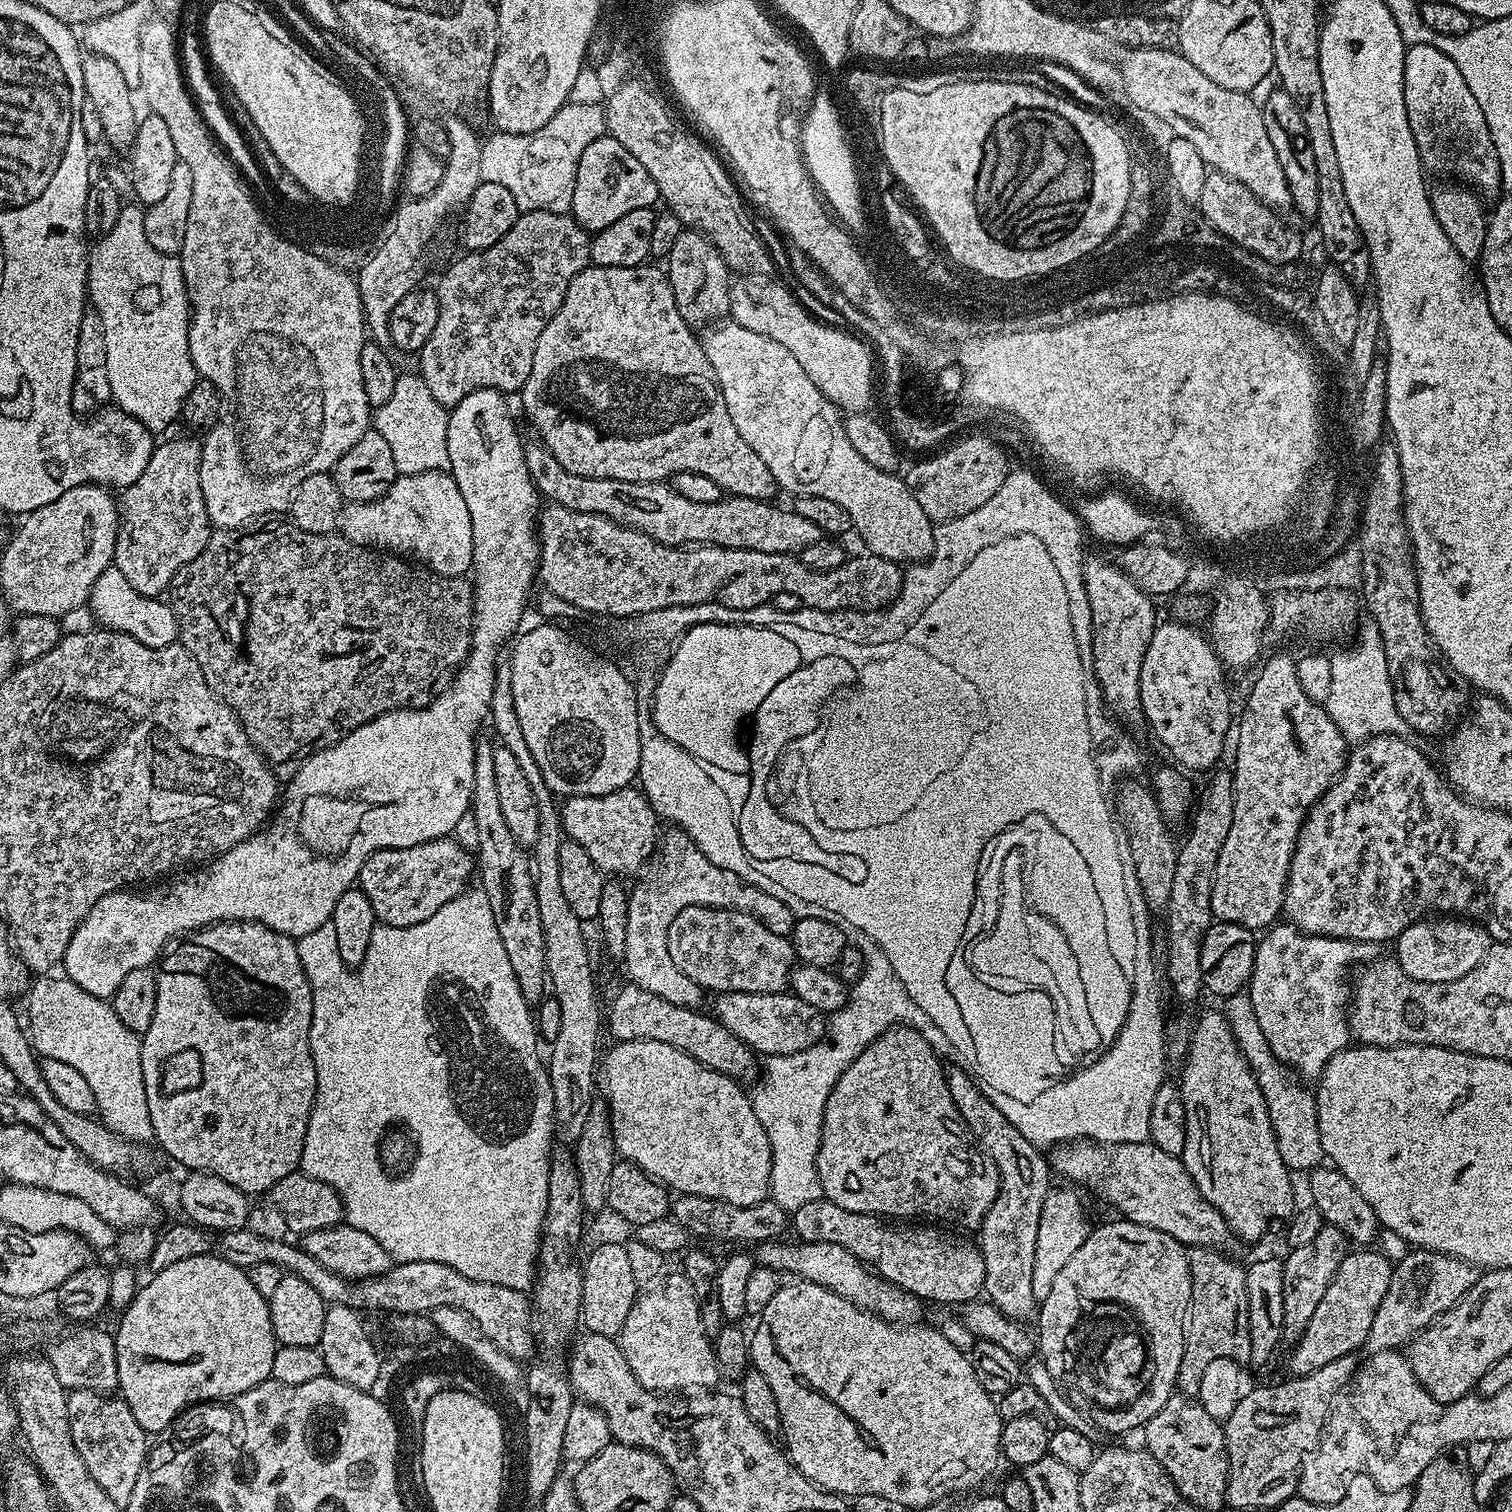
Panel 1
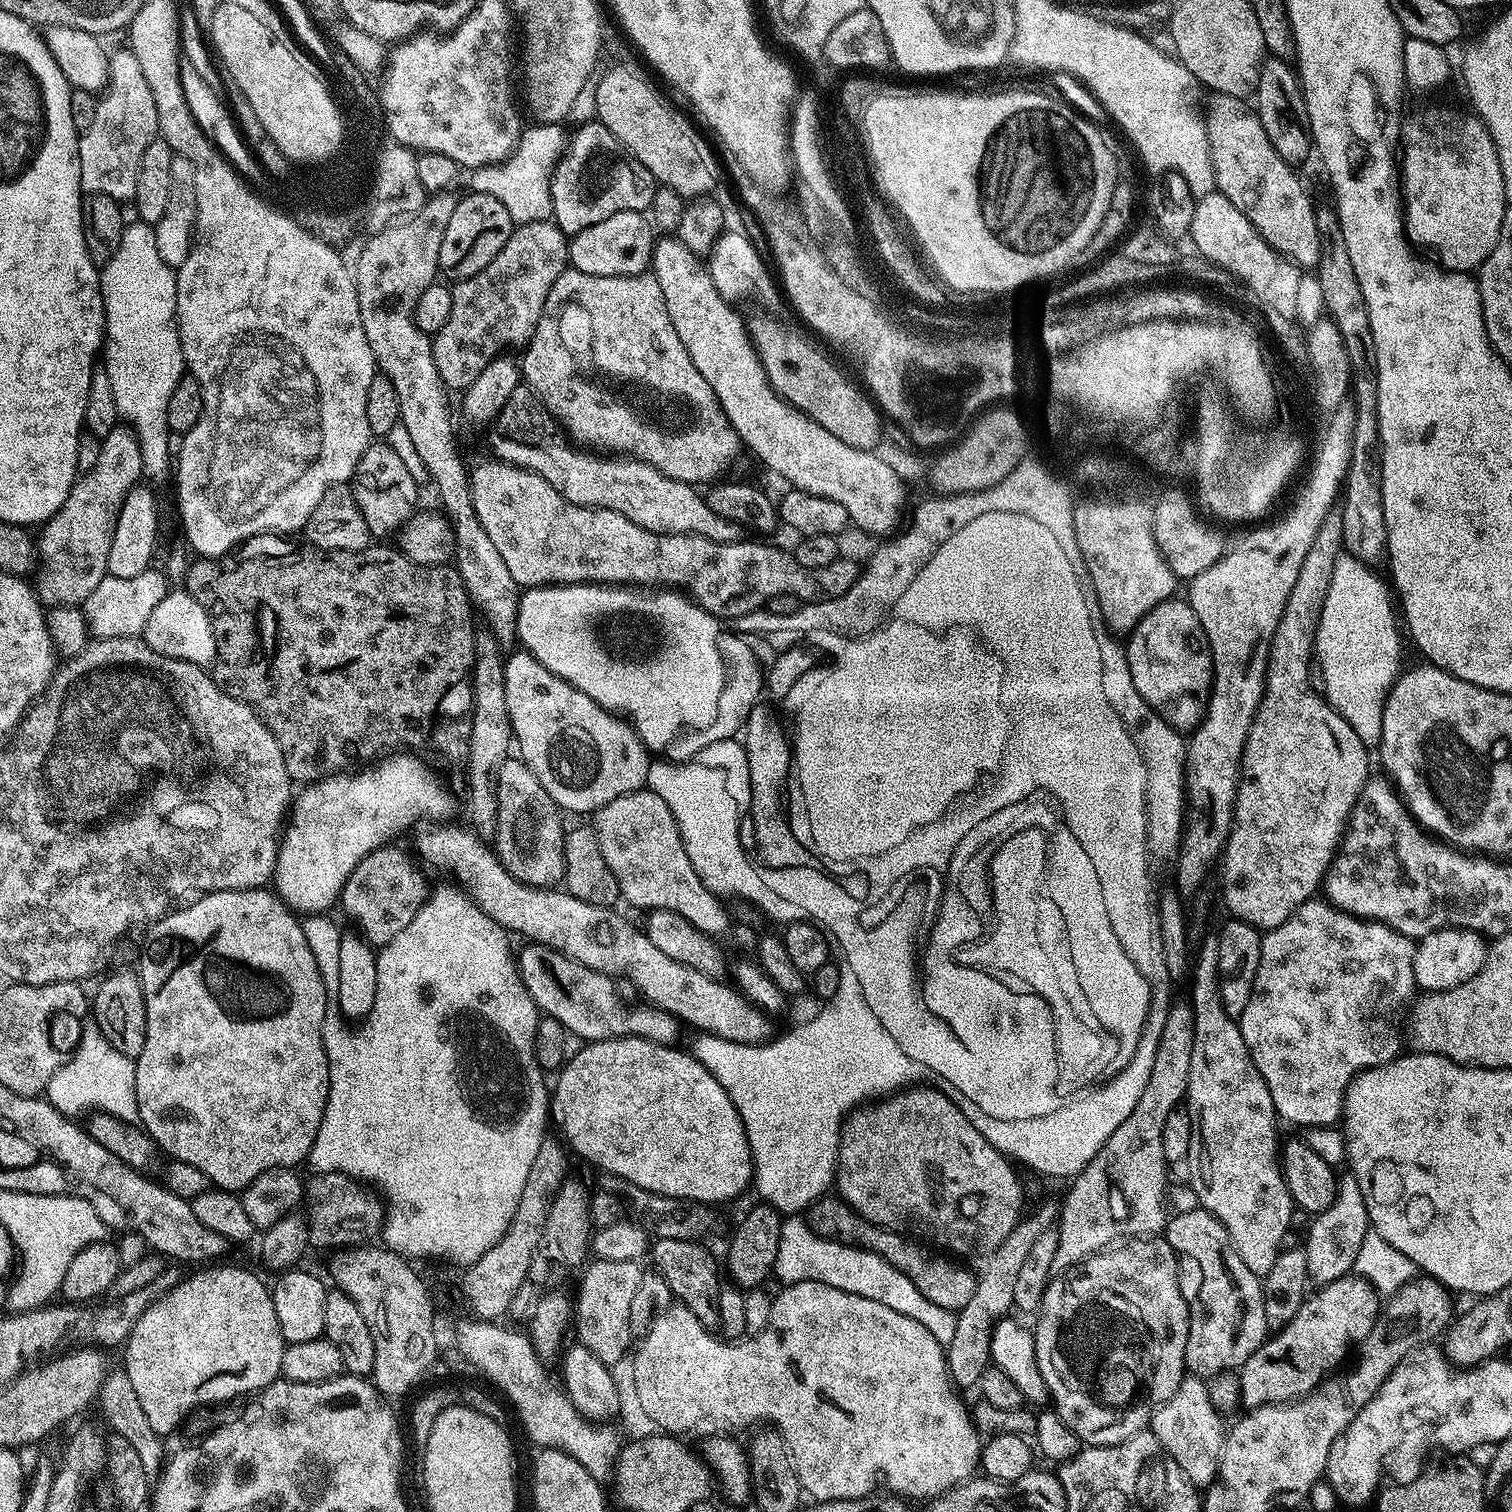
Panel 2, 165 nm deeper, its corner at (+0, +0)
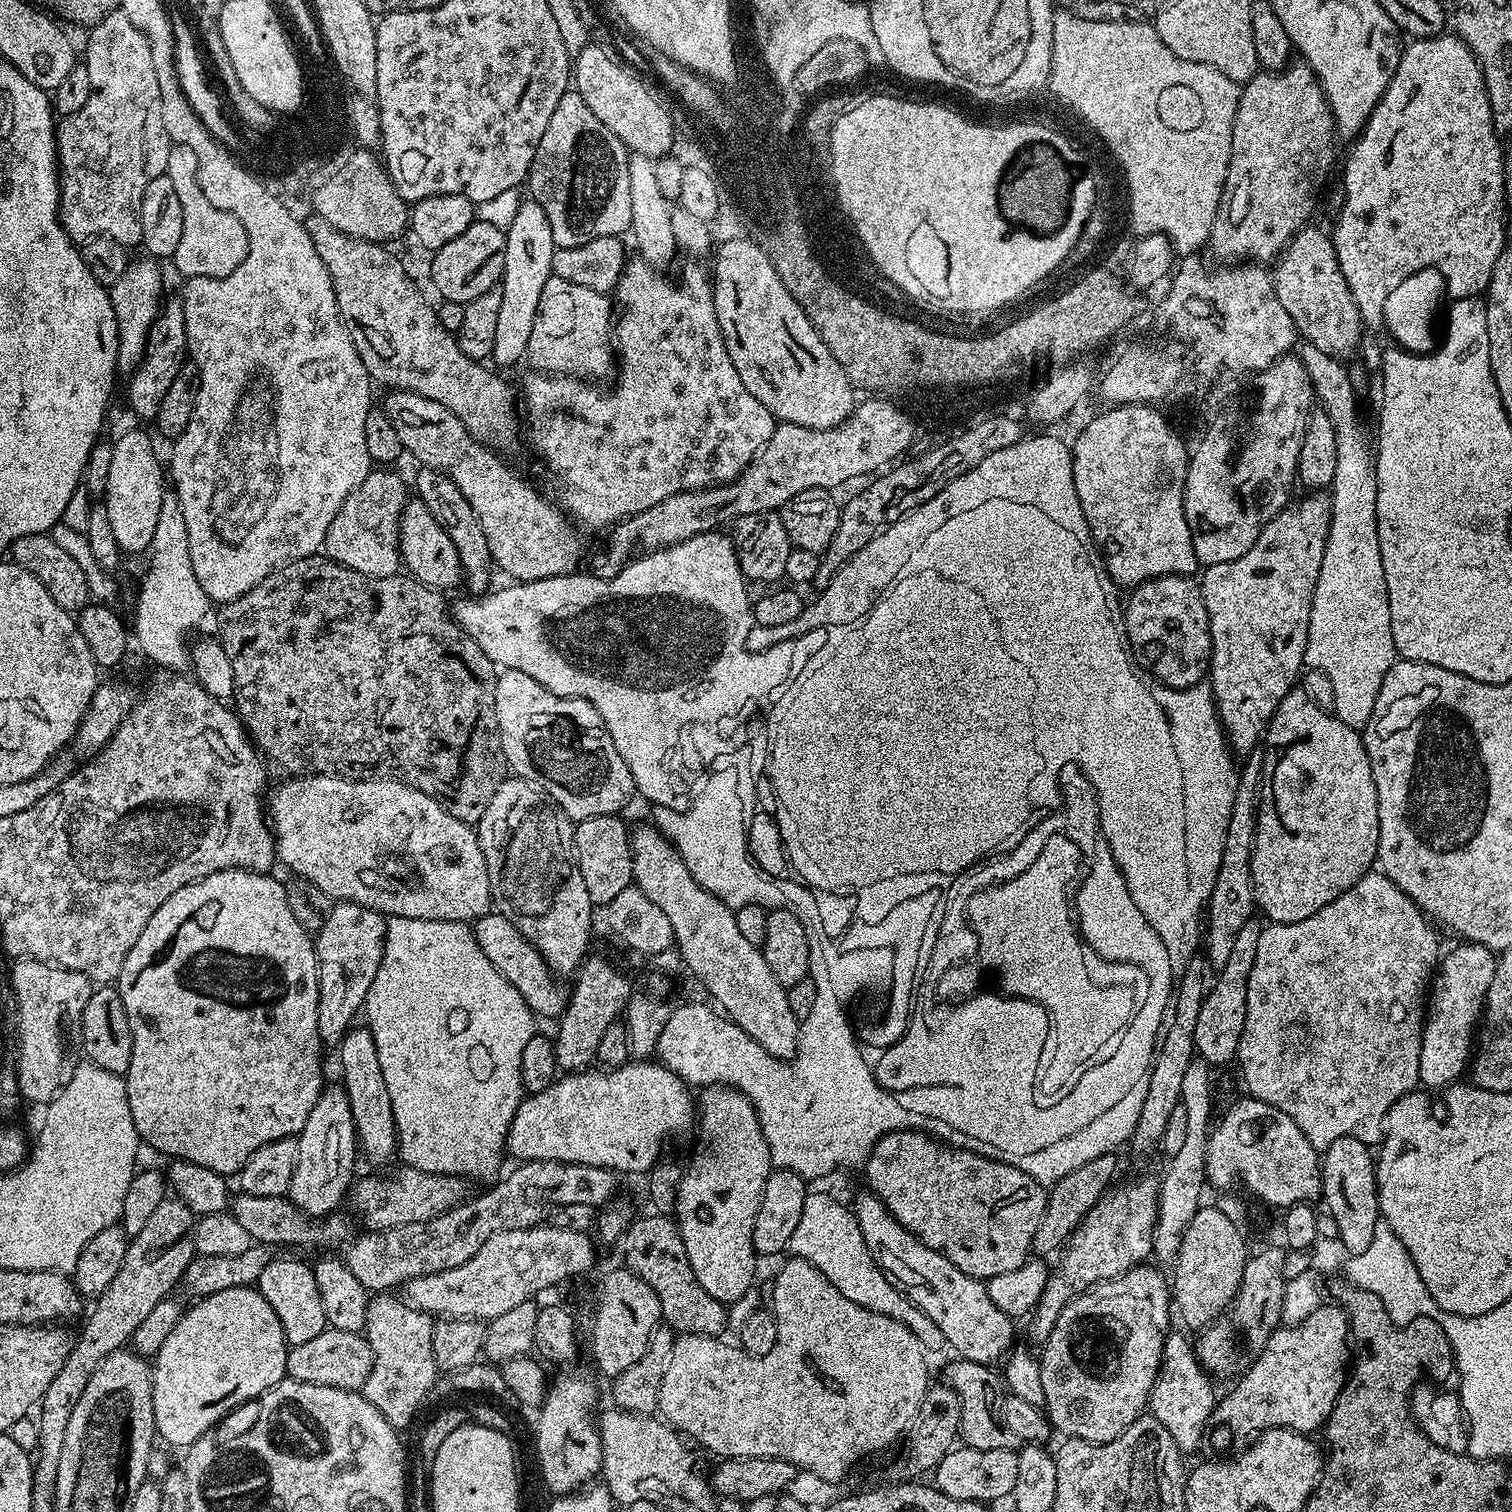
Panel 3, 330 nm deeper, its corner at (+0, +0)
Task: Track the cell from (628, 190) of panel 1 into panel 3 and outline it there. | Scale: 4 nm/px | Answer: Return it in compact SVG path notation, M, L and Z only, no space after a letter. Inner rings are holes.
M569 90L562 94L550 123L546 125L546 134L542 134L542 142L538 142L526 181L526 188L532 191L529 192L531 199L546 210L550 234L557 248L582 246L586 242L594 242L594 238L623 237L631 229L629 155L623 142L613 132L606 130L602 122L598 122L594 110L582 102L578 93Z

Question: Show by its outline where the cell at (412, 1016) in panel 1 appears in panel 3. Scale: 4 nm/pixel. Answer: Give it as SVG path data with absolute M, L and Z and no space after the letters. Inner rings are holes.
M401 916L391 917L388 920L388 933L384 939L382 962L378 966L378 974L374 974L374 982L370 986L368 997L364 1000L363 1011L366 1013L366 1016L368 1012L366 1026L372 1031L372 1037L378 1050L378 1062L382 1062L382 1078L386 1078L386 1090L390 1090L390 1106L394 1106L394 1122L396 1123L396 1142L399 1159L404 1159L403 1163L409 1168L417 1168L418 1170L426 1170L427 1172L441 1172L447 1176L473 1178L472 1176L493 1175L492 1177L495 1177L497 1175L495 1172L500 1168L500 1159L505 1159L506 1156L510 1122L514 1122L514 1114L518 1110L521 1100L526 1095L524 1083L522 1082L522 1050L526 1047L526 1042L530 1042L530 1038L537 1035L538 1028L536 1028L536 1023L538 1023L538 1020L530 1010L528 1003L522 998L522 994L518 994L518 990L514 990L514 986L510 986L510 982L506 982L506 978L502 978L502 974L498 974L498 970L494 970L494 962L490 962L490 958L486 958L486 954L482 954L482 946L478 946L475 931L467 923L459 920L423 920L422 918L402 918Z

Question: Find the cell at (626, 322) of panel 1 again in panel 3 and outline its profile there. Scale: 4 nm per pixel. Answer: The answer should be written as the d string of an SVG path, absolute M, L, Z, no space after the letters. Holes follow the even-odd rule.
M549 276L546 286L542 286L542 298L538 298L538 314L534 318L534 330L530 330L526 360L532 363L533 369L545 374L604 382L600 380L614 372L613 301L598 290Z

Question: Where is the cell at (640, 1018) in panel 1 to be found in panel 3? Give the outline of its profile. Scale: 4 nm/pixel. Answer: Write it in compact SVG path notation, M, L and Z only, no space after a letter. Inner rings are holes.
M489 910L475 921L474 931L478 946L482 946L482 954L486 954L486 958L494 962L494 970L498 970L498 974L502 974L502 978L506 978L506 982L510 982L510 986L514 986L514 990L522 994L533 1014L540 1018L559 1018L562 1015L568 1006L569 985L558 979L556 973L544 961L543 954L523 936L518 926L514 926L514 922L510 922L495 910Z

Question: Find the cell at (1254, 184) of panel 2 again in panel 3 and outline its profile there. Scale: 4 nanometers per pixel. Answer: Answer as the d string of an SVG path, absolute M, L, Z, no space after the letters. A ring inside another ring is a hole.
M1305 226L1293 238L1291 244L1280 253L1275 261L1272 287L1276 289L1282 310L1290 314L1297 333L1307 343L1318 346L1322 354L1337 358L1359 349L1362 339L1360 311L1354 302L1352 292L1346 286L1346 278L1340 273L1336 251L1327 231Z

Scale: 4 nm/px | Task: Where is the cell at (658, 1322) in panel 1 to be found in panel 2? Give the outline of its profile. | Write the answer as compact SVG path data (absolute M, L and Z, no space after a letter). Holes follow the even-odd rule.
M798 1282L797 1284L789 1284L779 1289L780 1293L775 1293L772 1301L772 1313L770 1314L770 1322L767 1328L763 1328L755 1333L754 1338L744 1338L739 1342L725 1342L719 1335L713 1334L709 1329L702 1326L702 1322L698 1322L698 1318L694 1318L694 1314L690 1314L690 1310L685 1308L683 1304L676 1302L672 1307L667 1308L663 1314L653 1322L647 1335L643 1337L640 1350L636 1354L636 1358L632 1362L632 1388L638 1402L641 1412L656 1426L661 1433L671 1434L677 1438L689 1438L688 1436L700 1436L699 1438L707 1438L709 1436L732 1436L740 1434L736 1432L744 1432L747 1428L755 1426L759 1420L769 1420L770 1423L776 1424L775 1431L788 1448L788 1454L792 1458L792 1468L798 1474L798 1482L801 1489L805 1493L812 1495L811 1499L816 1502L826 1500L857 1500L863 1496L873 1495L877 1490L883 1490L888 1494L895 1494L901 1498L911 1498L913 1501L935 1498L941 1492L947 1492L949 1488L956 1487L957 1484L964 1483L977 1471L980 1462L980 1450L982 1447L981 1437L978 1435L976 1425L972 1423L969 1409L964 1408L964 1404L955 1396L954 1386L949 1379L948 1363L945 1360L945 1345L938 1342L938 1338L934 1338L934 1334L930 1334L930 1330L926 1330L926 1326L922 1326L922 1322L914 1322L914 1318L906 1318L906 1314L898 1314L898 1310L890 1310L890 1306L882 1306L882 1302L870 1302L870 1298L862 1298L858 1294L846 1294L846 1290L834 1290L834 1286L826 1286L822 1282Z

